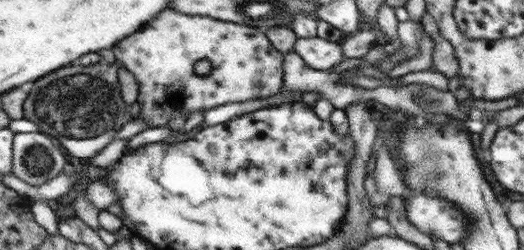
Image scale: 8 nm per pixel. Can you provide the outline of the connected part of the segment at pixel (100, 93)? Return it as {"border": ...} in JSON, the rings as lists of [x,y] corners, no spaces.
{"border":[[[113,65],[65,67],[51,73],[35,83],[25,107],[27,119],[37,123],[41,131],[59,139],[72,156],[83,161],[113,143],[115,135],[132,120],[122,92],[120,68]]]}

